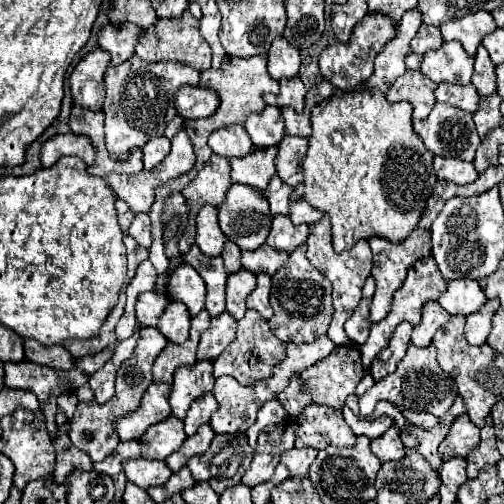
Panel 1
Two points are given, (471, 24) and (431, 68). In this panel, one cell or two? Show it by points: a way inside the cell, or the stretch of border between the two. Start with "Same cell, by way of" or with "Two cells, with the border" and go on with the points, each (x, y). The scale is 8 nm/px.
Two cells, with the border (443, 42), (450, 42), (455, 40), (459, 41), (462, 44), (464, 51), (466, 51), (468, 55), (473, 56)

